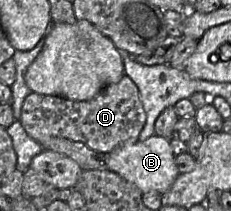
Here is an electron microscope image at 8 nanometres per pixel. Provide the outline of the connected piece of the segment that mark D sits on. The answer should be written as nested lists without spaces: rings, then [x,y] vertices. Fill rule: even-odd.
[[[125,75],[120,82],[107,86],[88,101],[73,101],[32,91],[23,102],[19,121],[38,143],[54,137],[65,138],[106,154],[138,141],[146,123],[146,113],[137,86]]]

